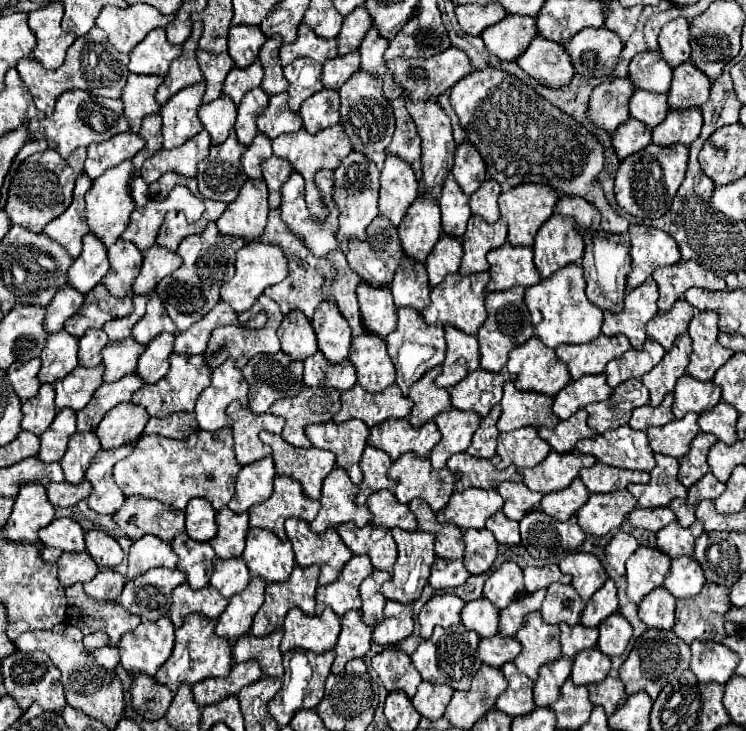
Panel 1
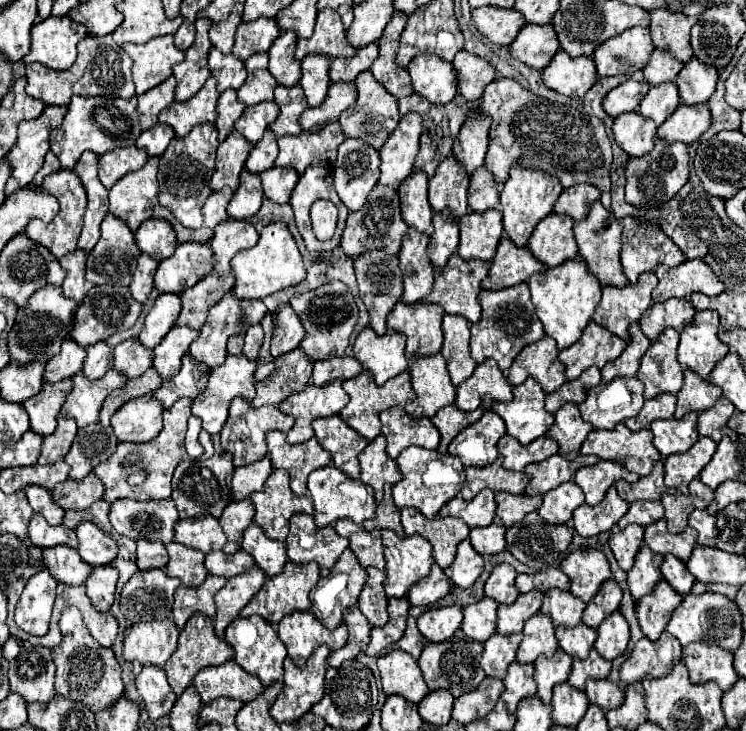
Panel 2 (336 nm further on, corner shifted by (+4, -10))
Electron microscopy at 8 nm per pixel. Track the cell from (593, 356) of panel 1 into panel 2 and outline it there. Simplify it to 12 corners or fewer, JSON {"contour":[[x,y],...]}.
{"contour":[[596,322],[560,352],[566,380],[618,358],[626,340]]}

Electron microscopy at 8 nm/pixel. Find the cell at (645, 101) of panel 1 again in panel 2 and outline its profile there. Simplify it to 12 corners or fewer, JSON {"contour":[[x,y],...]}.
{"contour":[[674,82],[652,86],[638,112],[660,126],[680,104]]}

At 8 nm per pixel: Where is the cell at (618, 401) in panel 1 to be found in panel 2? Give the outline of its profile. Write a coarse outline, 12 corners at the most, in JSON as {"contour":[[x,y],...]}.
{"contour":[[638,378],[588,390],[578,406],[594,428],[614,426],[642,410]]}

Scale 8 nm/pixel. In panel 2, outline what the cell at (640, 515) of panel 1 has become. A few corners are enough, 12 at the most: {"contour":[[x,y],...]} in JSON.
{"contour":[[636,500],[630,504],[620,528],[648,526],[664,516],[660,502]]}

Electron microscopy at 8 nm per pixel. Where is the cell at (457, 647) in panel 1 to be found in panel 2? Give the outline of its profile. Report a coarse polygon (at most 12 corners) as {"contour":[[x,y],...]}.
{"contour":[[462,630],[426,644],[418,664],[430,690],[454,696],[486,678],[484,644]]}

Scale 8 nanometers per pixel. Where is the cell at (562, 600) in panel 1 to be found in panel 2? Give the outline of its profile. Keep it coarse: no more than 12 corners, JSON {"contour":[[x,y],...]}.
{"contour":[[568,590],[544,592],[542,610],[554,626],[576,626],[586,604]]}

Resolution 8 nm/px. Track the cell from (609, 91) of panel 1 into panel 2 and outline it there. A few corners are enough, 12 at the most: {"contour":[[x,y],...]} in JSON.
{"contour":[[626,80],[604,98],[616,118],[638,108],[650,90],[646,80]]}

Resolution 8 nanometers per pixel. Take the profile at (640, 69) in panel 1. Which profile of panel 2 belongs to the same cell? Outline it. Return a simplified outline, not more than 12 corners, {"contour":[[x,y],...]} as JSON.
{"contour":[[654,50],[642,70],[654,84],[676,80],[684,64],[668,50]]}

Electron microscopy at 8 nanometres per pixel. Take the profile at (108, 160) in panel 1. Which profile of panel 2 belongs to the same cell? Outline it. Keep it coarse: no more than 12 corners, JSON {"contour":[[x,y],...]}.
{"contour":[[114,148],[100,156],[100,182],[110,190],[142,168],[146,150]]}

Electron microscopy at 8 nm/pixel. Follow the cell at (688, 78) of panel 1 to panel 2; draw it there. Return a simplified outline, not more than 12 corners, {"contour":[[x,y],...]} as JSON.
{"contour":[[690,58],[676,78],[684,104],[708,102],[718,70]]}

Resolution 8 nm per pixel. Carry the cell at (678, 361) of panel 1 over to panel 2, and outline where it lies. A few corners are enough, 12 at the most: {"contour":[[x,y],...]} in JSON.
{"contour":[[668,328],[640,358],[646,400],[682,388],[680,334]]}

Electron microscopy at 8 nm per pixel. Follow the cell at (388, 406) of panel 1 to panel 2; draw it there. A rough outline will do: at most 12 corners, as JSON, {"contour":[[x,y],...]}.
{"contour":[[362,370],[342,386],[340,416],[368,442],[380,434],[382,410],[414,398],[408,370],[376,386]]}

